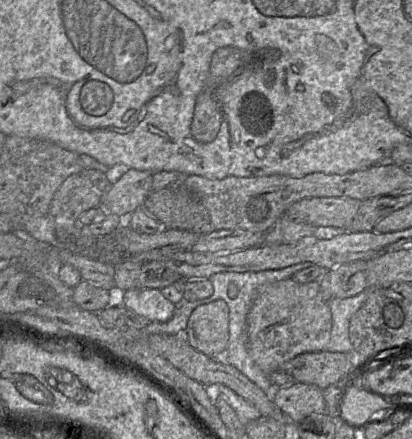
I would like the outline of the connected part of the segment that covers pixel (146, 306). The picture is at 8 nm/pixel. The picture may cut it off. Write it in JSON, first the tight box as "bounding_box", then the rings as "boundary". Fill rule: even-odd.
{"bounding_box":[109,287,176,322],"boundary":[[[115,287],[109,293],[111,294],[109,306],[124,306],[149,322],[166,322],[171,319],[176,309],[176,305],[167,300],[160,289],[130,289],[123,292]]]}

